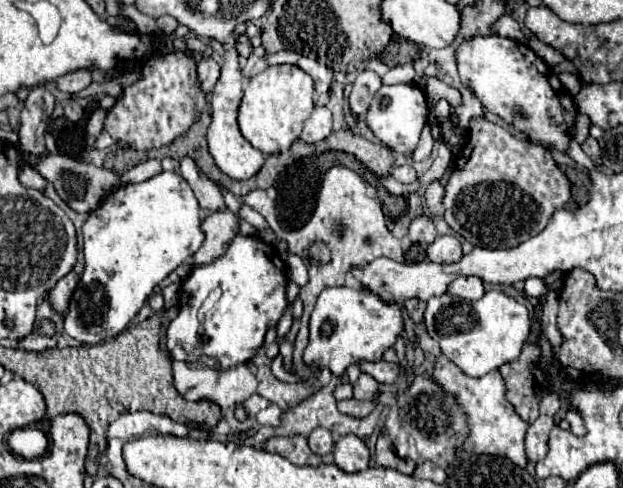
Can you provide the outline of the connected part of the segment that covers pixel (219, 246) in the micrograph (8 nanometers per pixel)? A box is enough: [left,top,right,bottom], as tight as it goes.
[193,209,239,267]

